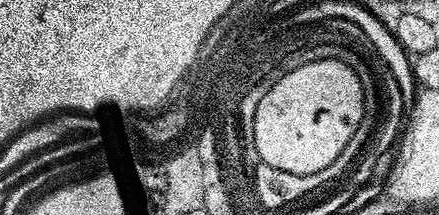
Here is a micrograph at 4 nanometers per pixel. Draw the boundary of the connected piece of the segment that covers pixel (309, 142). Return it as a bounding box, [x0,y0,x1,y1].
[254,58,366,176]

